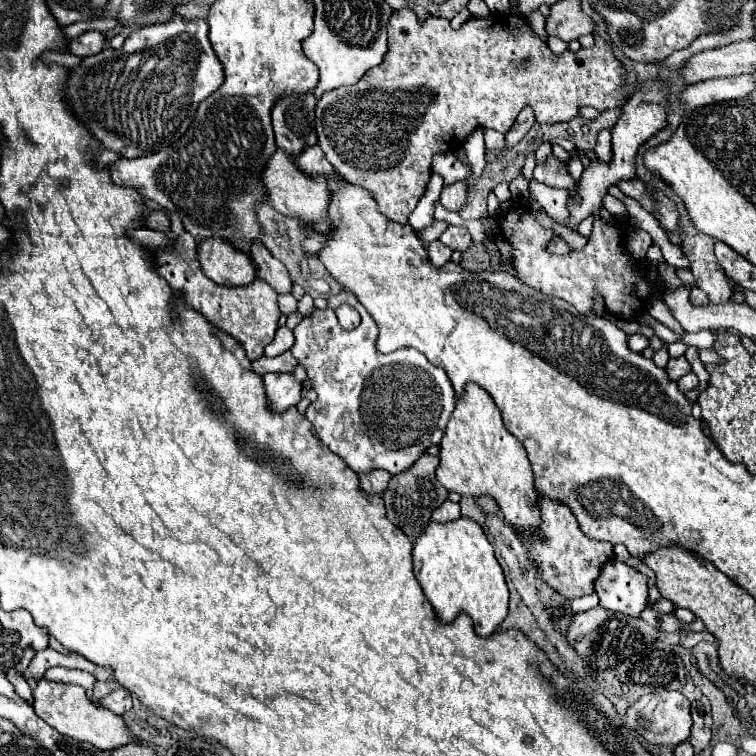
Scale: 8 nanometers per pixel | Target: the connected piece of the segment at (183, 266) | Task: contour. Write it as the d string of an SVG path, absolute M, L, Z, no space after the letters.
M185 230L179 238L171 242L171 246L159 248L151 254L155 272L167 280L167 284L183 306L199 312L211 326L227 332L237 342L241 342L249 360L261 358L265 346L273 340L277 332L277 320L281 316L277 306L277 292L263 280L255 280L249 286L221 286L209 280L203 274L201 264L197 262L195 248L197 240Z

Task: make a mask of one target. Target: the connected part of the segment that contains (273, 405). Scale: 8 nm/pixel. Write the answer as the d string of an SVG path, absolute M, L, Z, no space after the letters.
M271 372L263 376L263 384L267 392L267 406L273 412L285 412L301 400L301 384L295 382L293 374Z

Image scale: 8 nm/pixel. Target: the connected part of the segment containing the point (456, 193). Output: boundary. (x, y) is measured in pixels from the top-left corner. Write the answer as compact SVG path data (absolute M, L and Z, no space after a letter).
M455 182L451 186L445 186L441 192L441 204L449 212L459 212L461 206L465 204L465 184Z

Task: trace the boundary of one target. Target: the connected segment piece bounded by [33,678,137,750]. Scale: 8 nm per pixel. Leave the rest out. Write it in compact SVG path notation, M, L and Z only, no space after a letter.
M43 678L43 680L39 680L37 688L33 690L33 710L35 710L35 714L37 714L41 720L45 720L45 722L47 722L51 728L55 728L59 734L71 736L71 738L75 738L75 740L89 742L89 744L93 744L95 748L101 748L101 750L113 750L113 748L123 746L123 744L127 744L127 742L131 742L131 740L137 740L137 738L133 738L133 736L125 730L125 724L123 724L121 716L113 714L113 712L107 710L107 708L95 706L95 704L85 696L85 690L83 690L81 686L71 686L71 684L61 684L61 682L49 682L49 680Z

